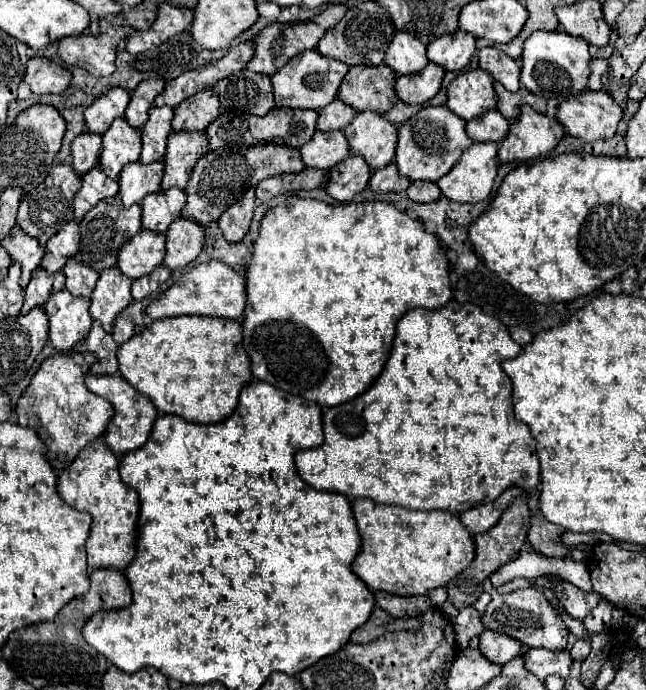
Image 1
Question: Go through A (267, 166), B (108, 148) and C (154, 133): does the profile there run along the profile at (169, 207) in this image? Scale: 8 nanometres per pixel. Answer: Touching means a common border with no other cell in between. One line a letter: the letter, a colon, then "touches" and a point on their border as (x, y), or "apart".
A: touches (186, 201)
B: apart
C: apart

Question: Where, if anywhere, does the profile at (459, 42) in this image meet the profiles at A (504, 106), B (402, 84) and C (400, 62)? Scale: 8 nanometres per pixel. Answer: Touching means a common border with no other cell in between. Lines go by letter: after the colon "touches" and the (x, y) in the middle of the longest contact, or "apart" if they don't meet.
A: apart
B: touches (438, 65)
C: touches (427, 54)

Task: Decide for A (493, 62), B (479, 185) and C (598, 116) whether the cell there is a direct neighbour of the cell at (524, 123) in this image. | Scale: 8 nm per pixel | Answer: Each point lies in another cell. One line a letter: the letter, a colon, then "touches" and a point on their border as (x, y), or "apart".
A: apart
B: touches (496, 154)
C: touches (561, 124)

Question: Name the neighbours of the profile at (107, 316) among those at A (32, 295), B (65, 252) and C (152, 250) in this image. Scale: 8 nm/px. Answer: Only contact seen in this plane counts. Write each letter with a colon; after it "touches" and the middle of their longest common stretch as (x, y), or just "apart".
A: apart
B: apart
C: touches (123, 273)

